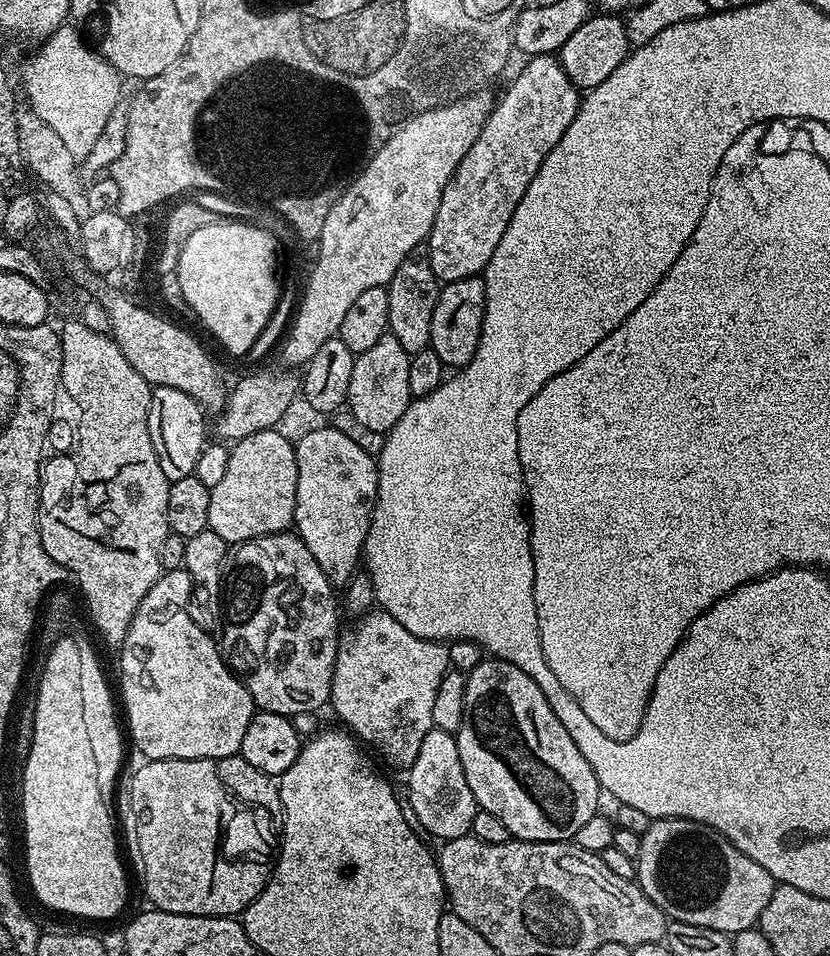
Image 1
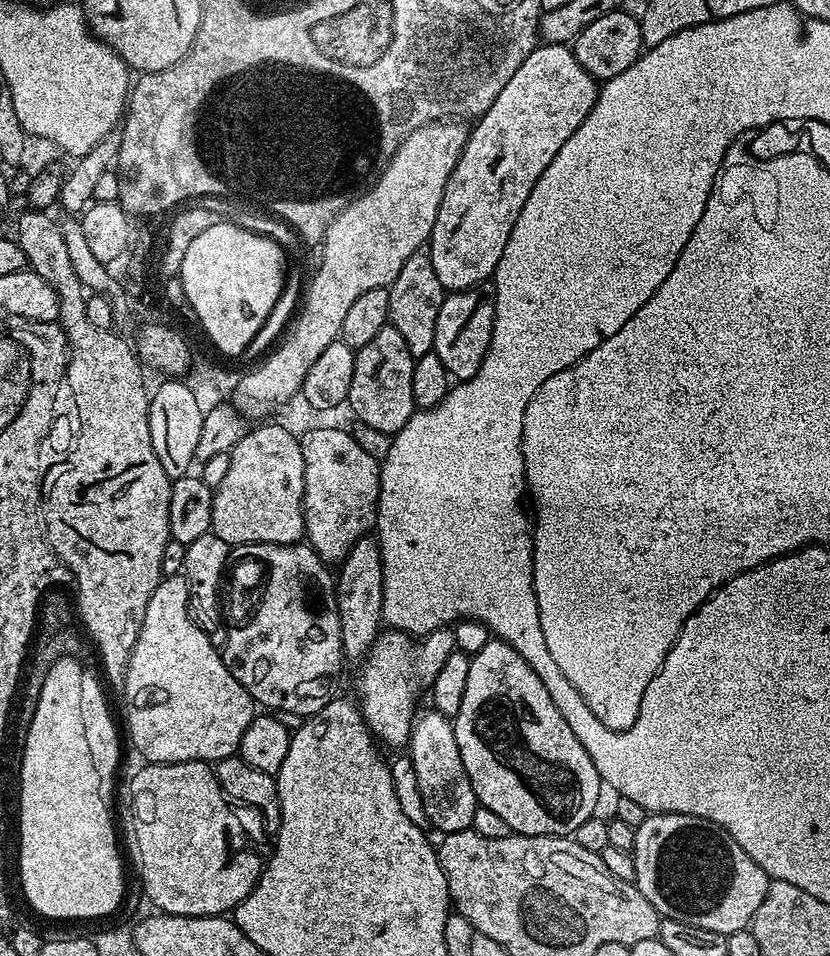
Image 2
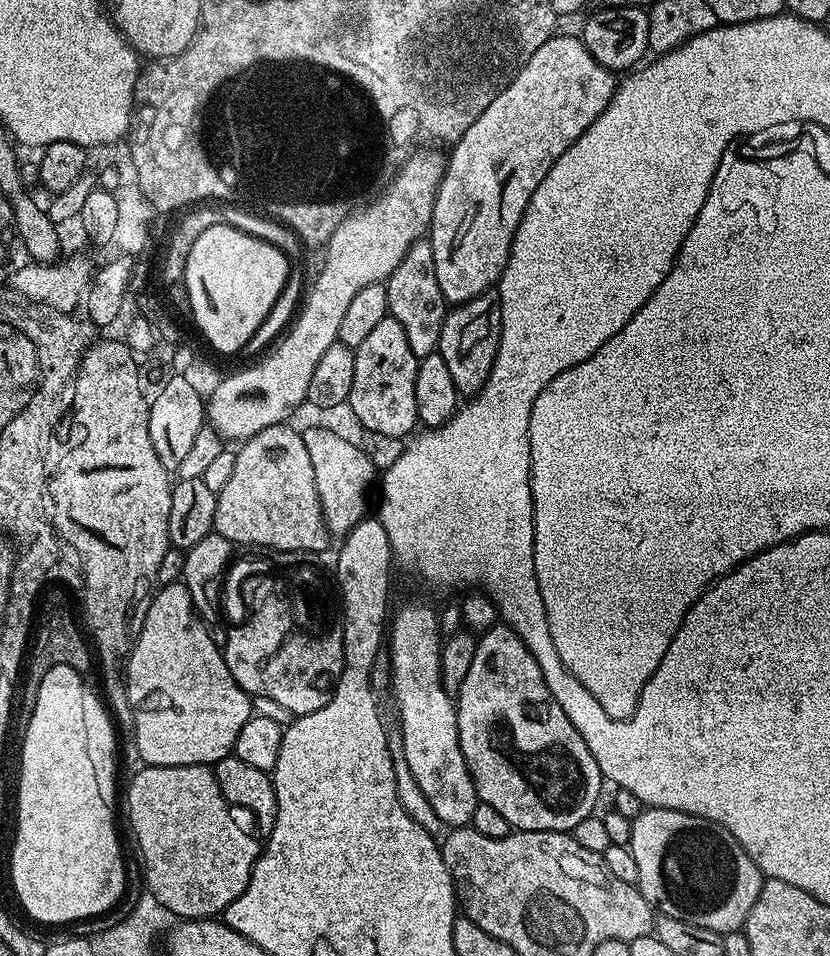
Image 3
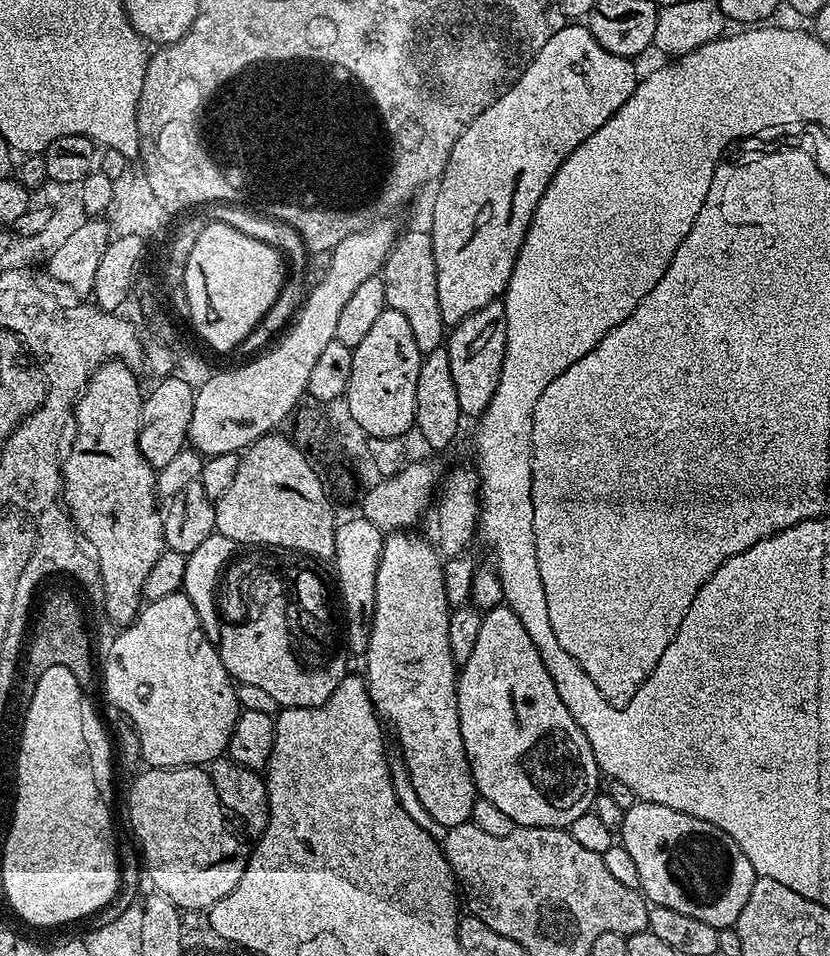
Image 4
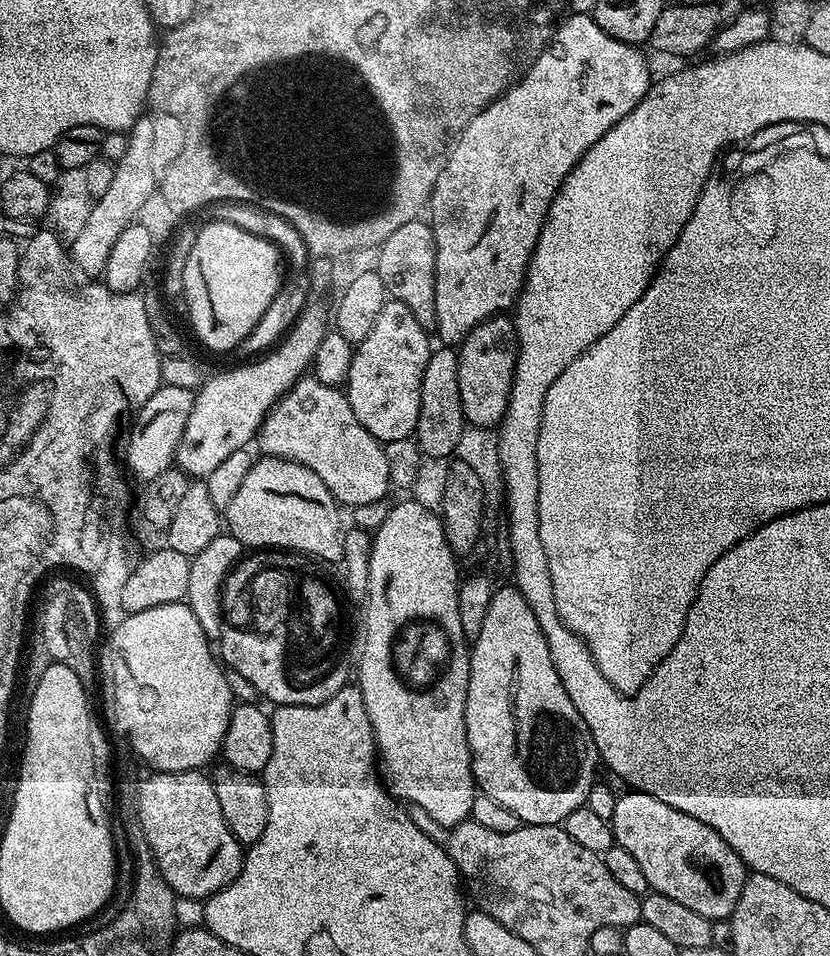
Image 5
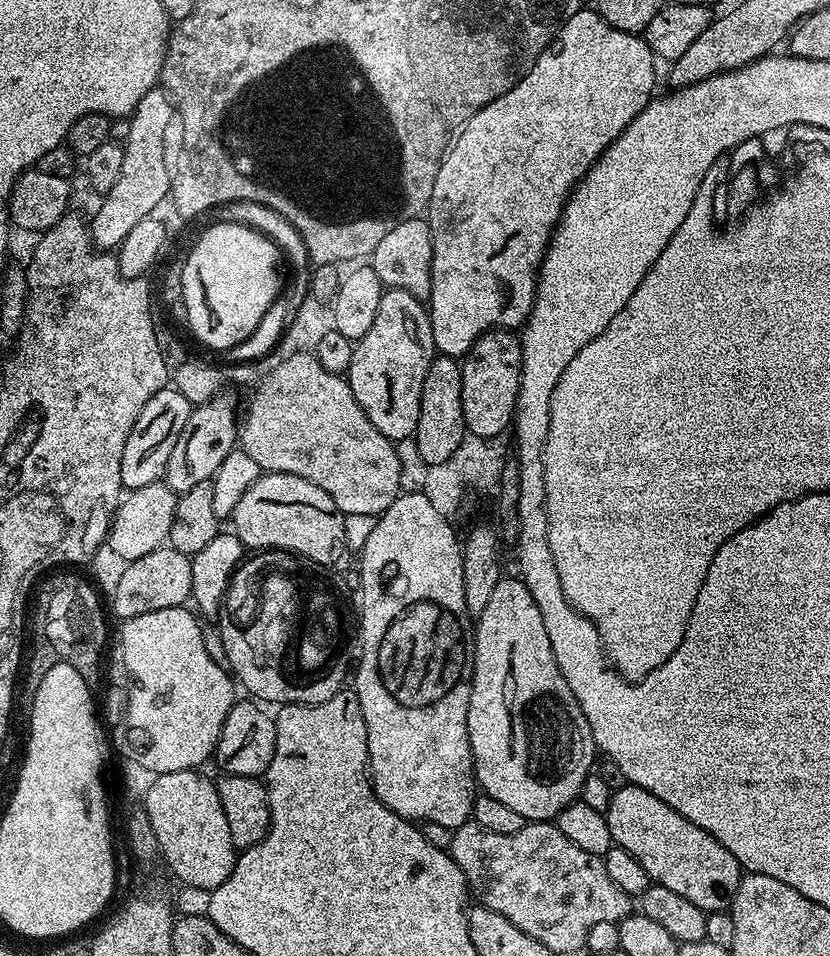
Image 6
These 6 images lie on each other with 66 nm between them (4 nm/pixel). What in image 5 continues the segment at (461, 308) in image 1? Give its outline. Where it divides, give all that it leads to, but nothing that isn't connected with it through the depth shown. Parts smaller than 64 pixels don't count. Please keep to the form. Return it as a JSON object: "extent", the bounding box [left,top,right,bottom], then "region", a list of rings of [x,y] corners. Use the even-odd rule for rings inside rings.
{"extent":[458,314,517,430],"region":[[[508,314],[483,320],[458,346],[458,394],[462,398],[462,414],[469,425],[492,430],[503,420],[516,373],[517,347],[516,326]]]}

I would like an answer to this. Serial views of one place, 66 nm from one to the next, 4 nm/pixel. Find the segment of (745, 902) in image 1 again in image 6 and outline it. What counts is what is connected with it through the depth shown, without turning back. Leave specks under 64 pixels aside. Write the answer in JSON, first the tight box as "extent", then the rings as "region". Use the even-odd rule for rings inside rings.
{"extent":[606,783,742,913],"region":[[[628,783],[622,790],[612,793],[606,815],[613,845],[632,855],[644,867],[652,883],[666,886],[666,890],[676,891],[682,898],[694,902],[694,906],[706,913],[726,912],[731,909],[742,869],[738,858],[734,858],[734,854],[730,854],[730,850],[726,850],[726,846],[718,842],[718,838],[702,830],[702,826],[694,826],[690,818],[682,818],[682,814],[666,806],[662,798],[654,798],[650,790],[642,790],[636,784]]]}

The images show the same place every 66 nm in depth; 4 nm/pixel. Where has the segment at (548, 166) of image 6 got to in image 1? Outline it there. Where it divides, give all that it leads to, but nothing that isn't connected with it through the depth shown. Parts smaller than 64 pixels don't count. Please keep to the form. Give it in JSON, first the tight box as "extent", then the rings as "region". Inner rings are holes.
{"extent":[426,55,581,282],"region":[[[555,55],[533,56],[527,63],[513,78],[504,97],[495,101],[488,121],[482,126],[482,134],[478,134],[478,142],[470,146],[470,154],[462,158],[446,190],[442,190],[442,202],[438,202],[438,214],[434,214],[434,226],[426,241],[426,258],[436,279],[441,282],[483,273],[502,234],[506,234],[506,226],[510,226],[510,218],[514,218],[518,202],[522,202],[522,194],[526,194],[526,186],[534,182],[534,174],[538,174],[542,162],[546,162],[546,154],[558,146],[562,134],[566,134],[566,126],[574,122],[580,109],[581,89],[573,84],[568,71]]]}

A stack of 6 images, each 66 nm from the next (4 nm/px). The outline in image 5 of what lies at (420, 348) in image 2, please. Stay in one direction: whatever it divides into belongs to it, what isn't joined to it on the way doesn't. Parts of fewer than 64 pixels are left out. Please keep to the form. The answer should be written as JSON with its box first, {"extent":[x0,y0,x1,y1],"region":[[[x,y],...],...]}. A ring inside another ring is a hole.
{"extent":[374,218,436,329],"region":[[[417,218],[406,222],[406,226],[398,226],[398,230],[394,230],[394,234],[390,234],[384,243],[379,245],[376,254],[374,271],[378,278],[382,278],[382,286],[386,286],[389,297],[409,308],[410,314],[418,318],[423,328],[435,329],[436,243],[431,223],[427,219]]]}

